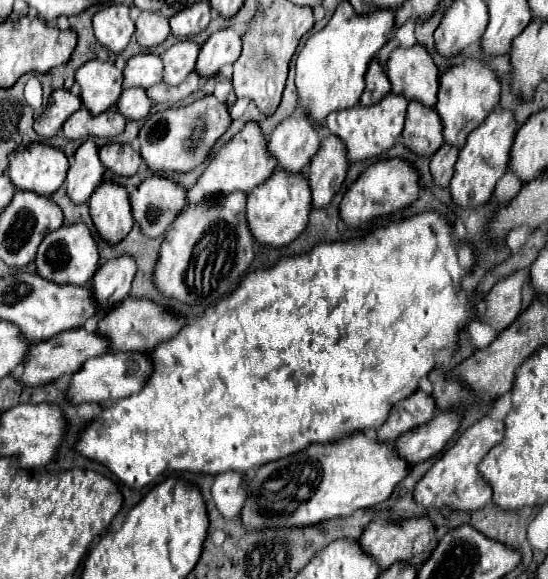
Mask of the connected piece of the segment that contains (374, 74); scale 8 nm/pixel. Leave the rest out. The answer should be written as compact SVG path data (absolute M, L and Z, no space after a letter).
M371 61L369 69L367 69L367 75L365 75L365 83L367 83L367 87L361 95L361 103L365 107L379 103L379 99L389 95L389 91L391 91L389 79L387 79L385 71L381 69L381 65L377 61Z

